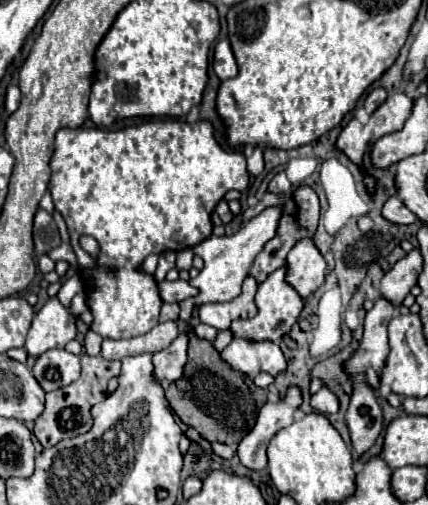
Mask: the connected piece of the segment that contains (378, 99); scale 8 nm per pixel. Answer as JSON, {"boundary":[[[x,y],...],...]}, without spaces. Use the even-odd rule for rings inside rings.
{"boundary":[[[377,87],[377,89],[373,89],[373,91],[367,95],[363,107],[365,107],[369,113],[373,113],[385,99],[387,99],[387,91],[385,91],[383,87]]]}

